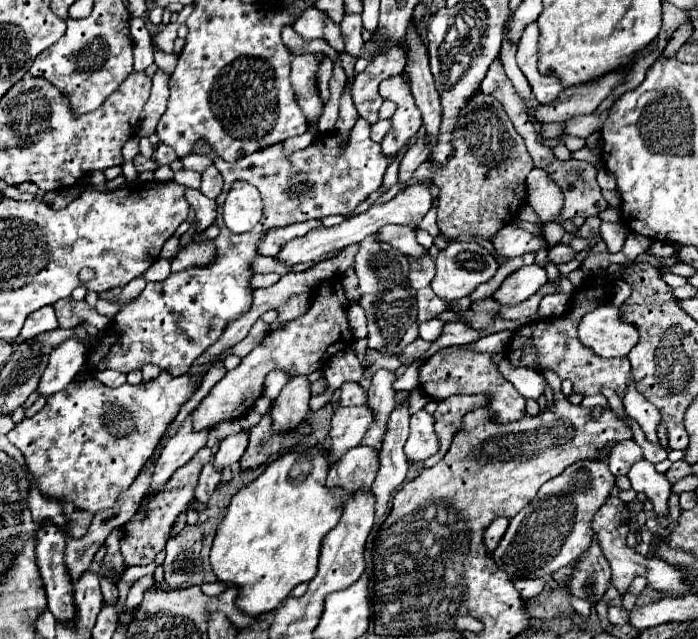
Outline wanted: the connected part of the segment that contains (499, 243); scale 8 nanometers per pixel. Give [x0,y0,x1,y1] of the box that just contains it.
[491,224,545,258]

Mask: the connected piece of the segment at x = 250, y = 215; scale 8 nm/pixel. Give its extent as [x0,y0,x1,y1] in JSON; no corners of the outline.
[223,182,261,232]

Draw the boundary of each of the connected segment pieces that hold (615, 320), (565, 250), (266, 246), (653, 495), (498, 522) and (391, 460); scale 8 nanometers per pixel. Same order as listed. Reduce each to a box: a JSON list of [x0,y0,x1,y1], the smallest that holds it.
[[579,304,639,358],[541,244,577,268],[257,220,321,257],[629,460,671,518],[485,518,509,554],[373,402,409,524]]

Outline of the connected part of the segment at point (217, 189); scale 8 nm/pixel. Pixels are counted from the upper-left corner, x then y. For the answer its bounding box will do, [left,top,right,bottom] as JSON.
[200,166,223,198]

